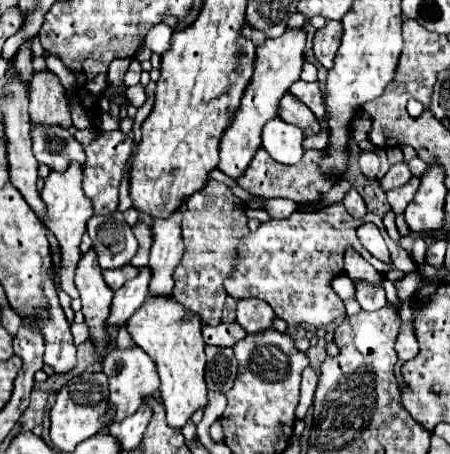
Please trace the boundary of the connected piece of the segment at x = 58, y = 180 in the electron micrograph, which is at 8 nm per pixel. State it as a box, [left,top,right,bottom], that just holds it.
[41,163,93,299]

